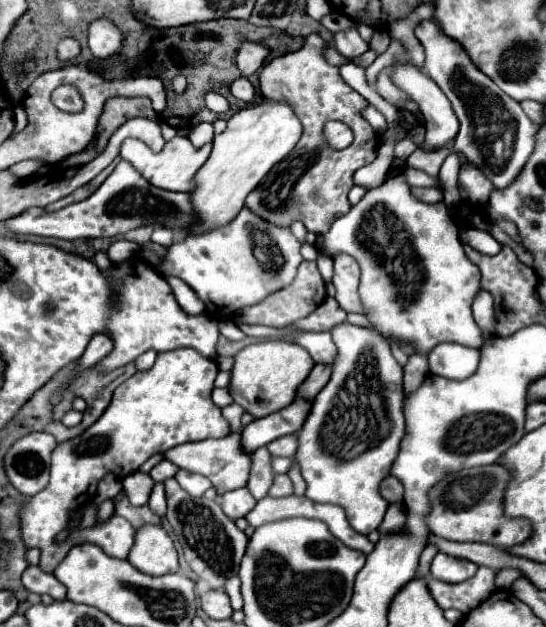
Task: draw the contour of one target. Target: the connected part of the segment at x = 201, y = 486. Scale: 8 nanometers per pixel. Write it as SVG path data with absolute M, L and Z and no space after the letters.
M183 469L175 475L175 479L191 497L201 497L211 487L211 481L207 477L195 475L195 473L189 473L189 471L183 471Z

